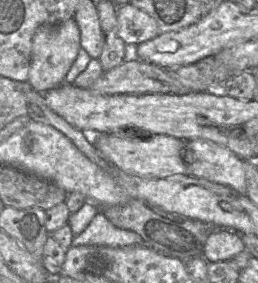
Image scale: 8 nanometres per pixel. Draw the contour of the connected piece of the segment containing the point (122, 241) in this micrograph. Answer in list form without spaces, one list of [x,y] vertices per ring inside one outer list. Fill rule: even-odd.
[[[98,212],[86,229],[74,236],[72,246],[124,247],[139,245],[142,242],[142,238],[136,232],[116,227],[102,212]]]

